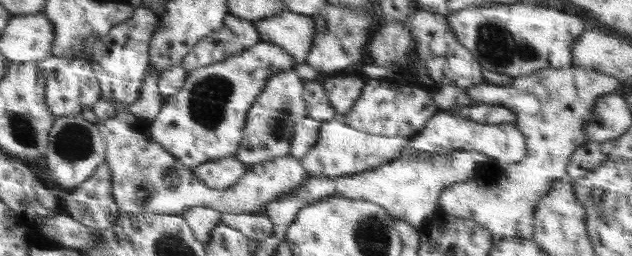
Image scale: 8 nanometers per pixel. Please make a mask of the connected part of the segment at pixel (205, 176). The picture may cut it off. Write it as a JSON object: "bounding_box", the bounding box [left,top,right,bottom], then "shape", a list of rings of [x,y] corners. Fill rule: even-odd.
{"bounding_box":[194,156,250,190],"shape":[[[223,156],[194,167],[194,175],[211,189],[226,190],[240,181],[250,167],[236,156]]]}

